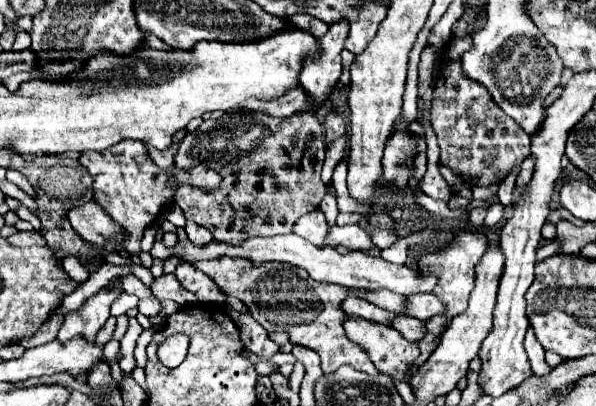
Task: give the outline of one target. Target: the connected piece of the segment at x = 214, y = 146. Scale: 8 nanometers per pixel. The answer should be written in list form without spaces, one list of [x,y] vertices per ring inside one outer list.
[[[240,111],[240,113],[224,113],[224,115],[222,115],[220,119],[216,119],[216,121],[204,121],[196,131],[188,131],[186,137],[182,139],[180,147],[178,147],[176,157],[174,157],[174,163],[176,163],[178,167],[184,167],[184,169],[190,169],[190,167],[200,165],[200,163],[204,163],[206,167],[216,169],[216,171],[222,175],[222,185],[220,185],[220,189],[216,189],[216,191],[212,191],[212,193],[204,193],[204,191],[200,191],[200,189],[194,189],[194,187],[190,187],[190,185],[184,185],[184,187],[180,187],[180,189],[176,191],[176,197],[174,197],[174,199],[176,199],[176,203],[182,207],[182,211],[186,213],[186,219],[190,219],[190,221],[194,221],[194,223],[206,227],[206,229],[212,233],[212,237],[214,237],[216,241],[228,241],[228,243],[236,245],[236,243],[240,243],[240,241],[246,241],[248,237],[270,237],[270,235],[280,235],[280,233],[292,233],[294,223],[296,223],[304,213],[310,213],[312,209],[316,209],[316,207],[320,205],[322,197],[324,197],[326,191],[328,191],[328,187],[320,181],[320,171],[322,171],[322,165],[324,165],[324,153],[326,153],[324,125],[318,121],[316,113],[312,113],[312,111],[296,113],[296,115],[290,115],[290,117],[282,117],[282,119],[278,119],[278,117],[268,117],[266,113],[242,113],[242,111]]]

